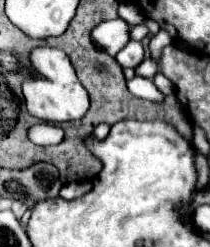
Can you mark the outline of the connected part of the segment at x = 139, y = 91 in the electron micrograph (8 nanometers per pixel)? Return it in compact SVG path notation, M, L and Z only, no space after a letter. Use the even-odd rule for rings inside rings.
M135 76L133 80L127 80L127 88L137 98L147 98L147 100L153 100L153 102L163 102L163 98L165 98L157 90L157 86L153 84L153 80L147 80L147 78L141 78L141 76Z

